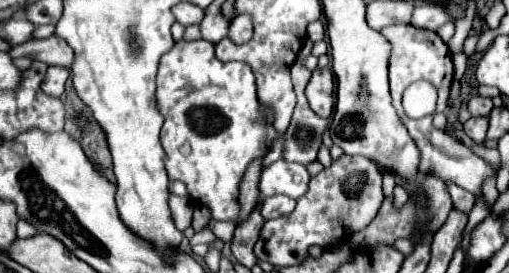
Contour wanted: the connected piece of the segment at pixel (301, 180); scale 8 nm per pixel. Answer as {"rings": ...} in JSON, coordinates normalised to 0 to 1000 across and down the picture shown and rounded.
{"rings":[[[552,582],[517,619],[513,663],[509,663],[509,700],[517,722],[556,707],[556,714],[583,729],[603,700],[603,670],[607,670],[607,634],[603,634],[599,604],[568,597],[560,582]]]}

